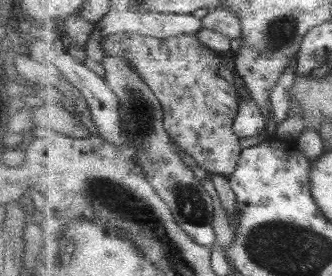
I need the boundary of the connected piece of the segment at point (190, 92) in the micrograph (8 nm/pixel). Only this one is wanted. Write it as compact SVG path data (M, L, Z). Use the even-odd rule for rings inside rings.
M138 32L113 34L105 39L105 50L108 56L127 56L135 70L144 78L151 89L165 106L166 127L173 142L185 153L196 159L198 166L208 174L233 176L237 172L244 149L241 148L241 137L235 133L235 122L240 113L241 99L231 82L219 76L219 70L225 58L199 39L199 35L185 34L169 39L159 39Z

